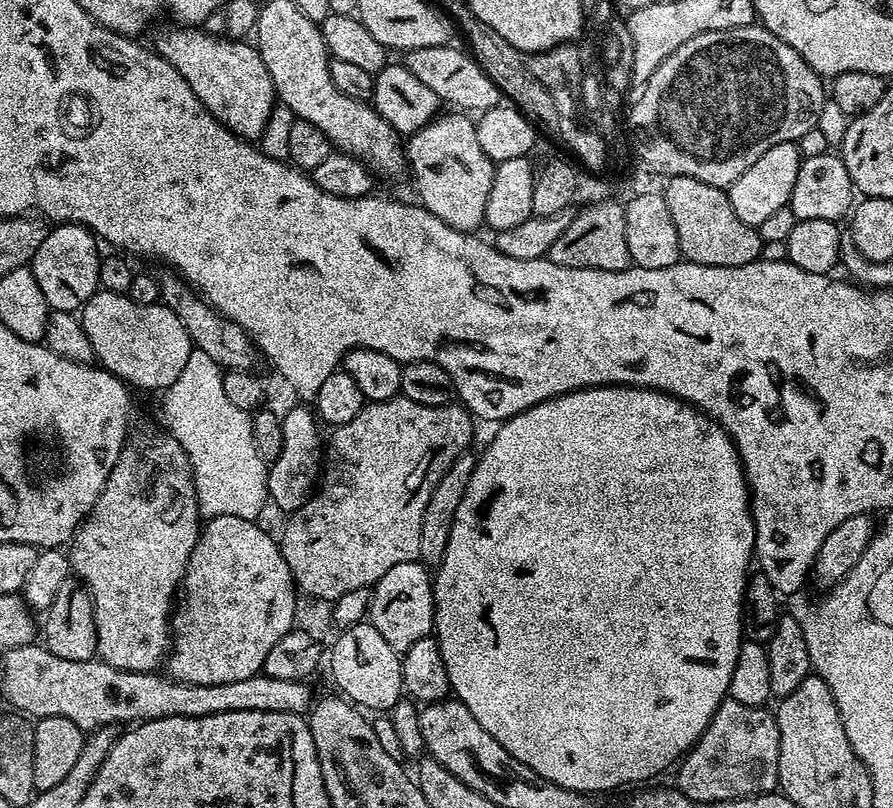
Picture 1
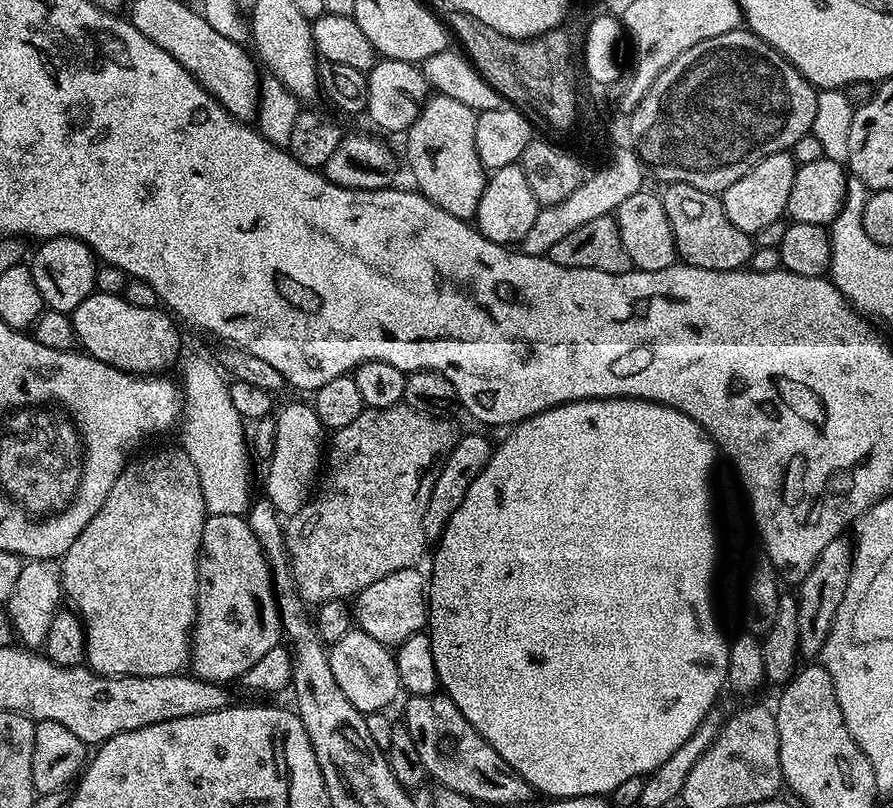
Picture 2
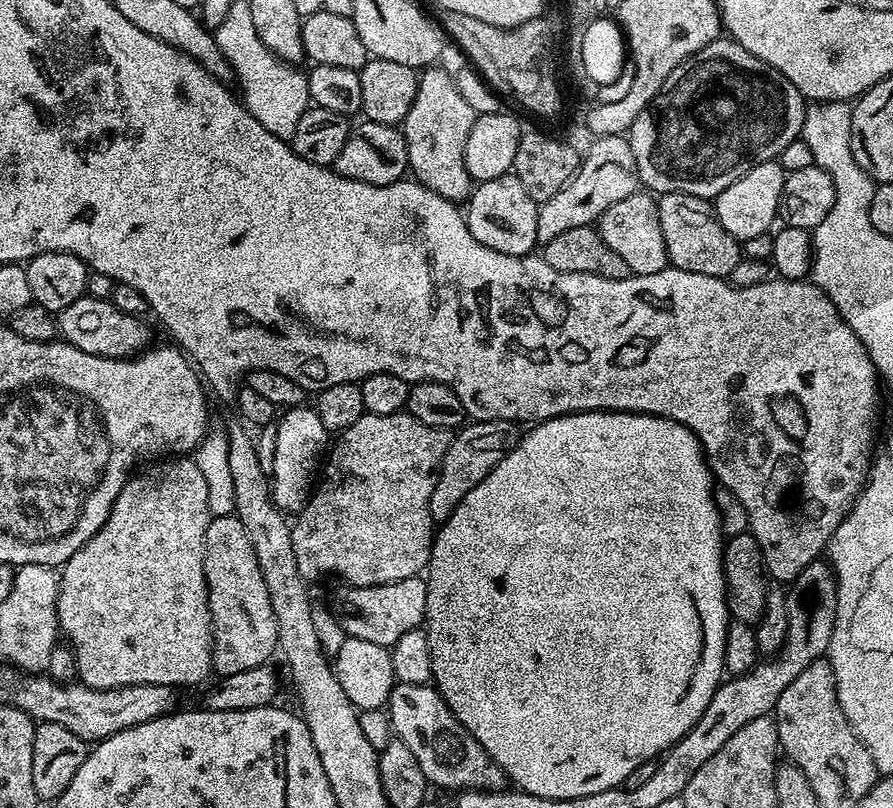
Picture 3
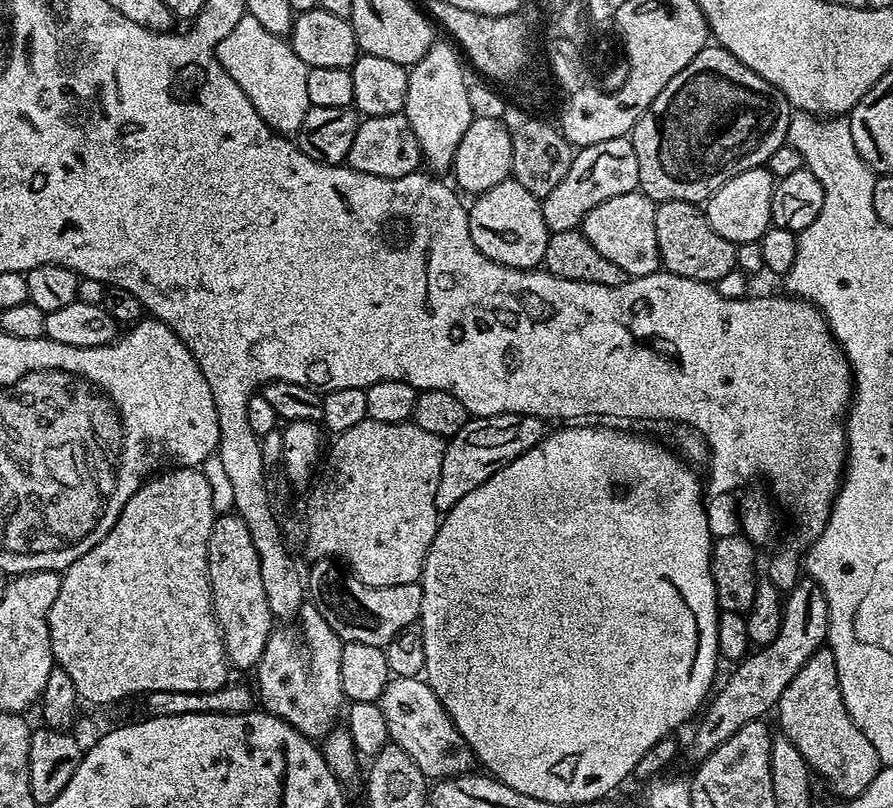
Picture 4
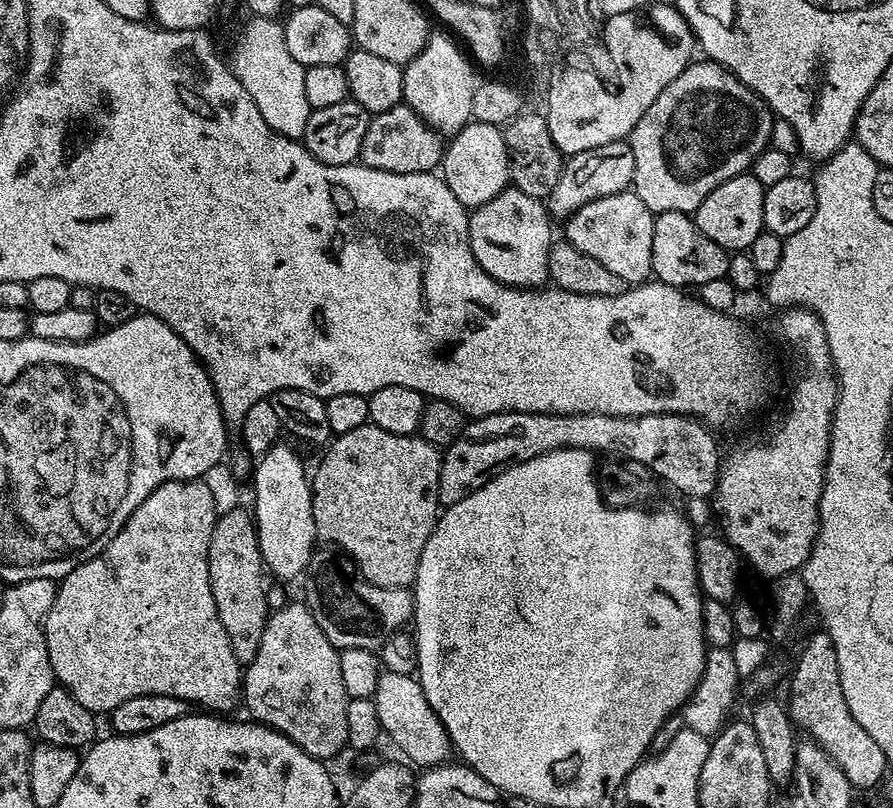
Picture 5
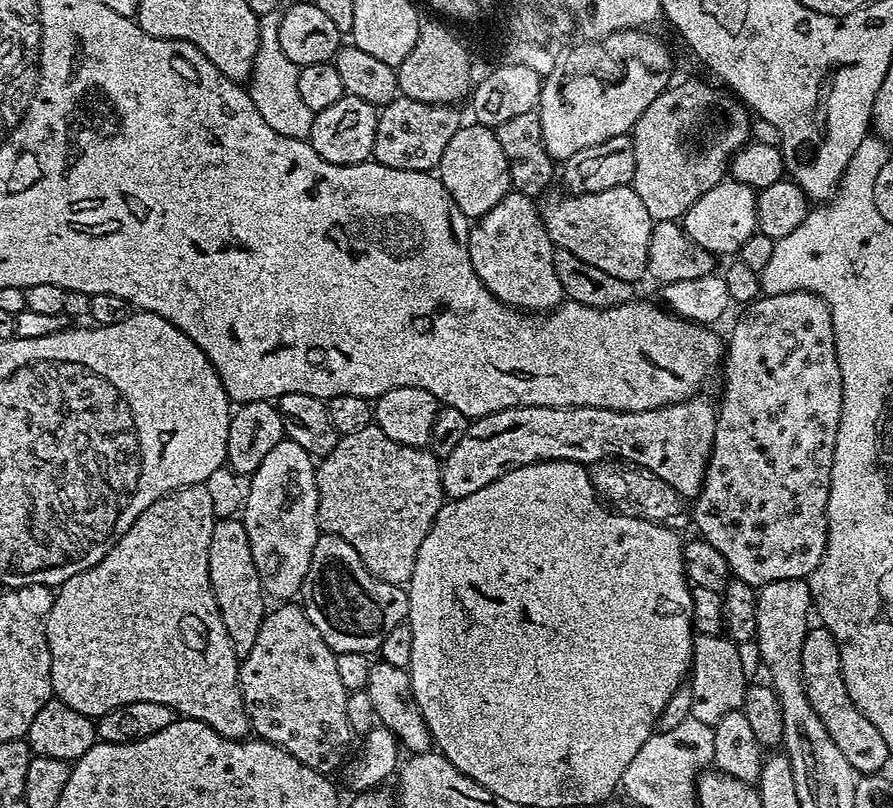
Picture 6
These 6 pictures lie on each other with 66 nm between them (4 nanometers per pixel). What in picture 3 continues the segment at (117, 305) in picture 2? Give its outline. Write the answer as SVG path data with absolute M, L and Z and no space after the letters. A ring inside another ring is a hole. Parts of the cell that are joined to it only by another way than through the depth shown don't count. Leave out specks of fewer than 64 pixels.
M89 294L58 313L58 332L67 343L73 344L78 350L86 350L86 354L115 360L135 357L149 347L148 328L144 323L141 317L122 314L111 299L96 300Z

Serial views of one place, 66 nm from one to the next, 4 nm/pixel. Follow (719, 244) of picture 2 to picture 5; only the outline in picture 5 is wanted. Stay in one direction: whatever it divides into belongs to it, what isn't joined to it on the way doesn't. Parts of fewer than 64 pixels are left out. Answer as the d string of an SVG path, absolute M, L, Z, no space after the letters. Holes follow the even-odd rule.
M661 212L655 217L652 275L659 283L692 290L704 283L722 279L728 275L728 257L729 253L725 248L718 246L718 242L710 242L710 238L706 238L706 234L702 234L702 230L698 230L695 219L689 213Z

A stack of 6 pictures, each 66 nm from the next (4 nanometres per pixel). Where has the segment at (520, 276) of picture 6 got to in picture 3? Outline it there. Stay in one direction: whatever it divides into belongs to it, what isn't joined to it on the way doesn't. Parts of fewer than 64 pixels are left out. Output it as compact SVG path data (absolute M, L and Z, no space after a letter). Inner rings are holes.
M509 174L479 181L473 187L466 201L464 220L470 226L470 234L482 246L490 246L498 254L526 256L537 247L539 213L536 200L526 194L526 186L518 182L516 175Z

